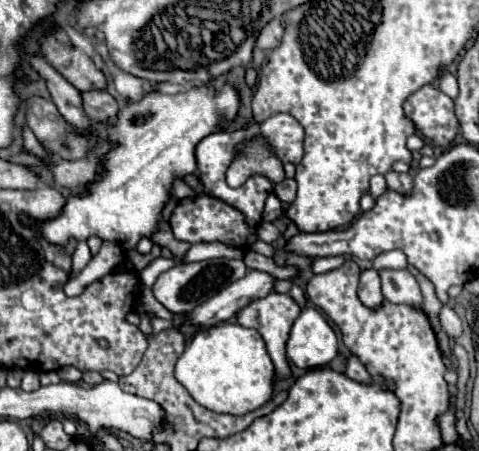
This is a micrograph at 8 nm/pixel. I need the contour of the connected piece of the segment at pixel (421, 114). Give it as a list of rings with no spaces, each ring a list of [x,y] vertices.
[[[426,84],[422,86],[418,92],[414,92],[406,104],[404,104],[404,112],[406,116],[414,122],[416,130],[420,134],[424,134],[424,138],[428,138],[432,144],[436,146],[450,146],[456,132],[458,132],[458,118],[454,114],[454,102],[452,98],[448,98],[440,88]]]

